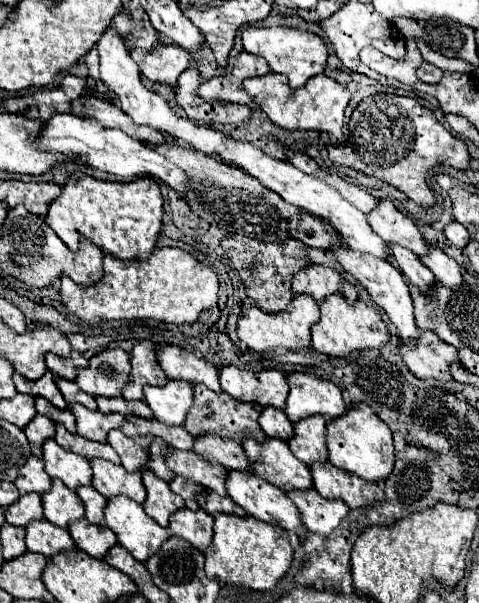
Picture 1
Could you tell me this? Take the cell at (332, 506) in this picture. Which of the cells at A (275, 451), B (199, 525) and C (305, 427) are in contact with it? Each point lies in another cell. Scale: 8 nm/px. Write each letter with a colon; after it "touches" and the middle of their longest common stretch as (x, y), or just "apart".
A: touches (299, 489)
B: apart
C: apart

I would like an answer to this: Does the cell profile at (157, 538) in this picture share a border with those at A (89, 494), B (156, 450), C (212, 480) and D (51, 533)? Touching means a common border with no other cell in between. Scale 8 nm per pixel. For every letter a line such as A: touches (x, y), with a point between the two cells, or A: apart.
A: touches (103, 511)
B: apart
C: apart
D: apart

